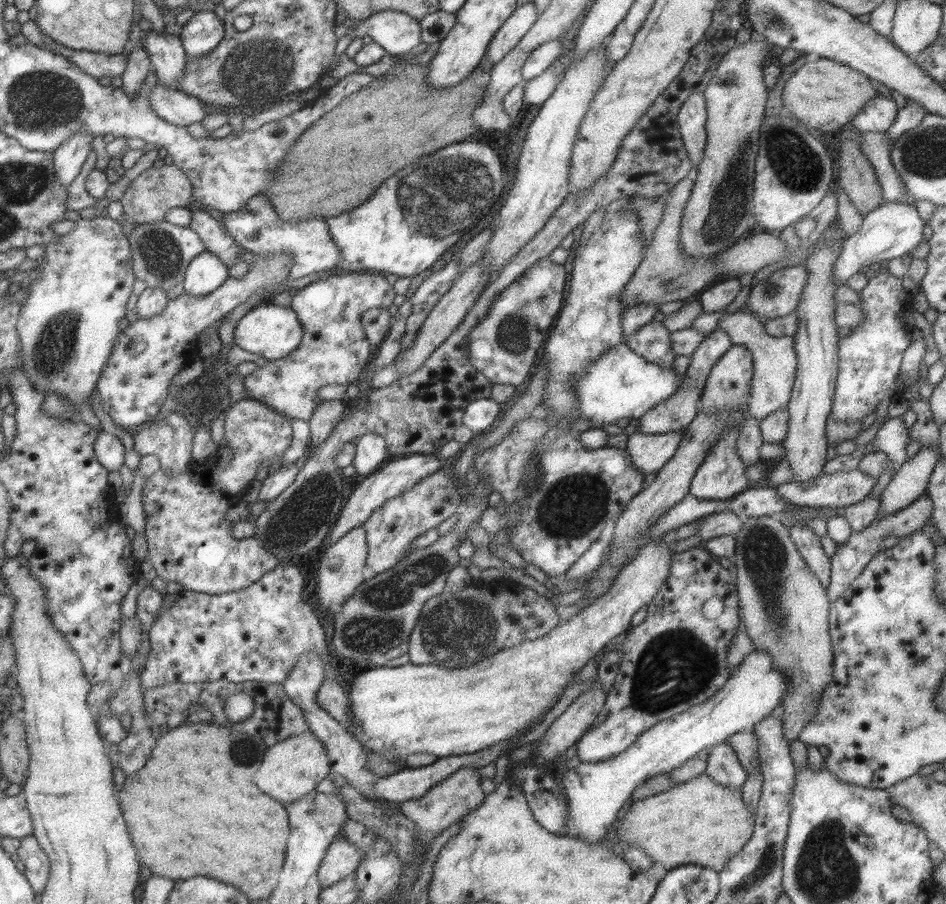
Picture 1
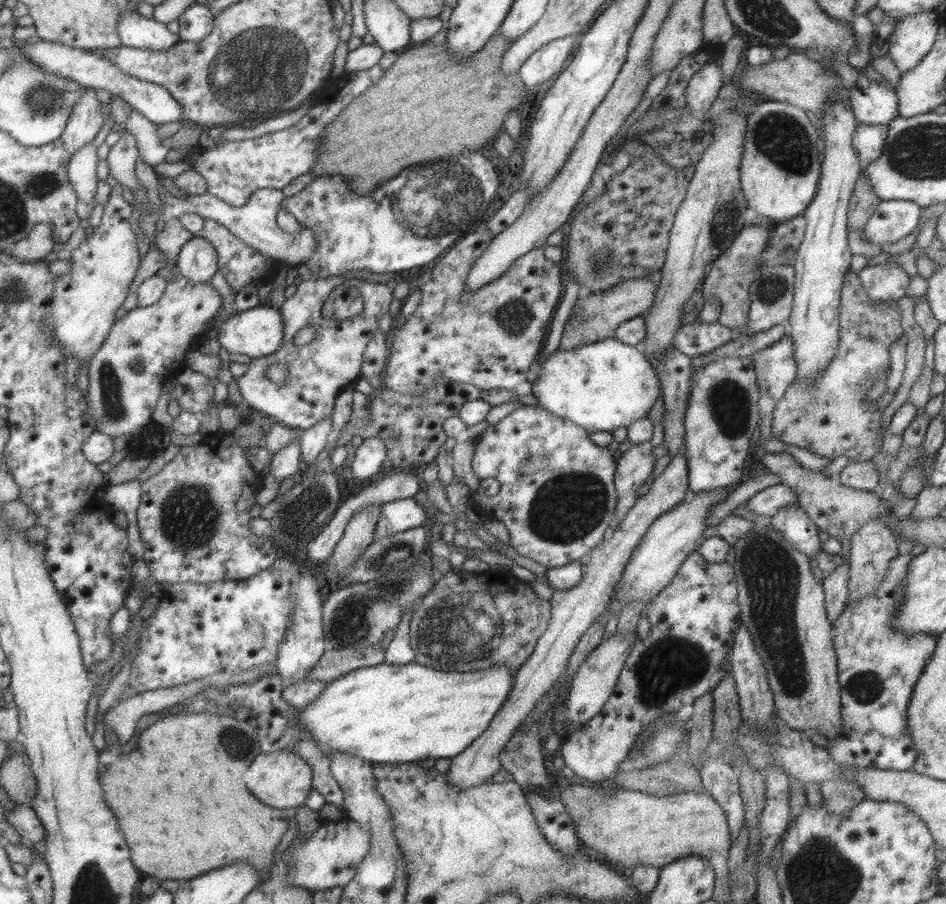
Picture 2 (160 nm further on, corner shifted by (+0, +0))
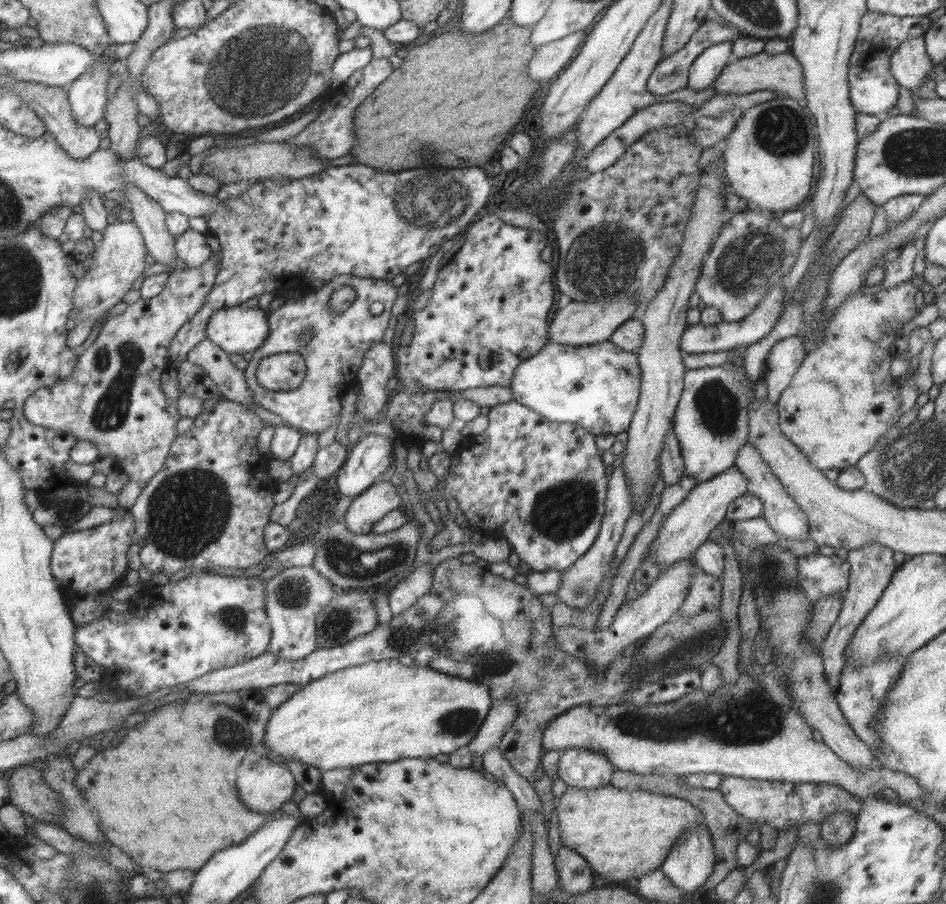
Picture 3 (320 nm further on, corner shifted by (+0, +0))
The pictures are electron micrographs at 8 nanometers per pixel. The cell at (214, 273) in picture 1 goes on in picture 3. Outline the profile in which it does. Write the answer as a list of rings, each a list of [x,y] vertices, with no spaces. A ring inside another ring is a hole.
[[[189,228],[174,238],[174,247],[176,258],[189,268],[199,266],[211,254],[210,246],[205,243],[205,236]]]

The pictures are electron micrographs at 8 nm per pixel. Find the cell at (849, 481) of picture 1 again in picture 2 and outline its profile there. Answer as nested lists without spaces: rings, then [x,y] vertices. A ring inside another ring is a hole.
[[[779,483],[751,496],[746,502],[746,508],[753,514],[770,517],[777,512],[777,509],[785,508],[789,505],[798,506],[796,501],[795,493],[787,485]]]

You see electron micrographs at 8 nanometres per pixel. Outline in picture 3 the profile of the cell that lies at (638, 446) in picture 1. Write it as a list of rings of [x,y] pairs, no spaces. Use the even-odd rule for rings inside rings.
[[[622,466],[615,467],[609,475],[607,481],[606,498],[604,501],[603,518],[596,534],[595,540],[588,546],[587,552],[580,556],[575,562],[564,571],[560,571],[560,583],[555,589],[554,594],[559,597],[559,602],[563,602],[571,609],[576,611],[576,614],[583,611],[583,609],[595,598],[599,590],[599,584],[605,580],[609,568],[611,568],[611,560],[613,560],[613,550],[621,538],[623,526],[625,521],[631,515],[633,506],[630,506],[629,485],[627,485],[626,478]],[[573,588],[579,588],[581,594],[575,596]]]

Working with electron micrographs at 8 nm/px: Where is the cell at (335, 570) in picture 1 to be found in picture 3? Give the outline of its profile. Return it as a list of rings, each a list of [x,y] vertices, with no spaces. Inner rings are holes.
[[[379,479],[352,499],[342,520],[351,532],[357,534],[369,533],[371,525],[390,510],[400,508],[401,504],[394,486]]]

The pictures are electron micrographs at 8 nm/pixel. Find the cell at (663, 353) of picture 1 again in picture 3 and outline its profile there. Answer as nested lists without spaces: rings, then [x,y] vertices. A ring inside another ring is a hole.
[[[671,420],[669,431],[667,431],[667,435],[664,438],[658,461],[658,468],[664,487],[675,485],[685,475],[679,443],[676,441],[675,435],[673,435],[673,420]]]

